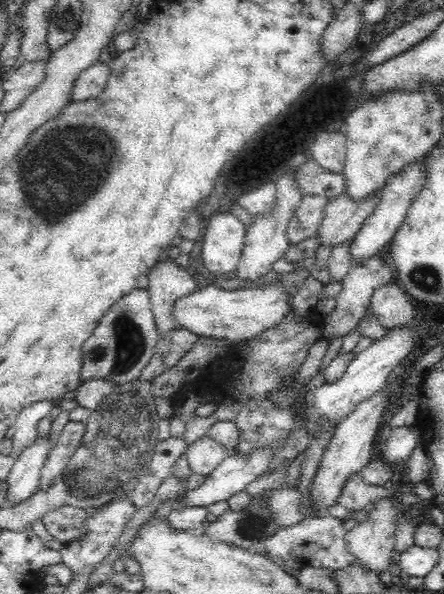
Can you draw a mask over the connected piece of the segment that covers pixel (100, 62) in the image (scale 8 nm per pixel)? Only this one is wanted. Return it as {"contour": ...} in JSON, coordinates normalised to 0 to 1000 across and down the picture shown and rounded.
{"contour":[[[243,89],[218,98],[209,109],[187,118],[169,136],[162,172],[171,173],[182,168],[196,168],[196,165],[214,165],[214,162],[223,162],[232,155],[248,126],[248,94],[250,91]]]}

